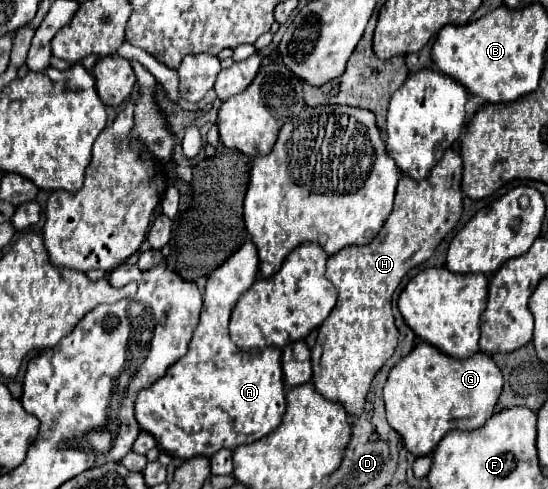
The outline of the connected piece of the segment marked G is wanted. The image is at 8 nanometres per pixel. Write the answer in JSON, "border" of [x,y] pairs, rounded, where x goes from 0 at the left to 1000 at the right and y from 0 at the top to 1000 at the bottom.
{"border":[[[763,701],[752,722],[715,751],[697,812],[708,865],[730,890],[737,914],[752,930],[770,935],[785,930],[818,881],[861,881],[883,869],[901,849],[916,783],[916,763],[891,722],[828,734],[781,701]]]}

